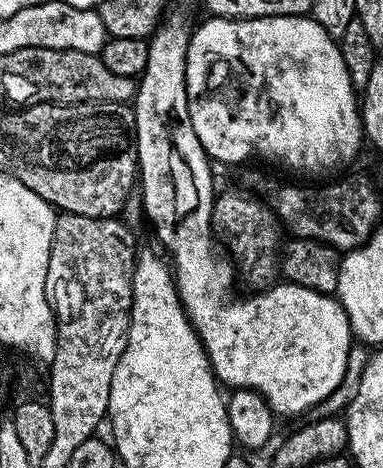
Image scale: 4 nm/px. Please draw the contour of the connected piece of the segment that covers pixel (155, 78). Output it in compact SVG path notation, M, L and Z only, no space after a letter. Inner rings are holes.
M163 22L158 30L150 36L148 42L148 65L142 72L136 83L136 90L132 100L134 108L134 120L136 121L136 141L138 142L138 178L140 180L140 195L142 191L142 207L146 210L146 215L150 218L150 223L154 226L154 235L170 250L169 258L172 260L172 270L174 273L174 284L178 290L178 296L185 309L187 317L190 319L192 330L198 335L202 343L202 348L210 359L210 369L214 373L219 384L230 386L230 389L246 388L262 395L275 416L281 415L302 415L305 411L313 412L318 404L325 401L327 397L340 385L345 377L346 366L352 354L350 341L352 342L352 332L348 317L341 304L334 295L325 295L316 289L308 289L304 285L296 285L285 281L275 282L273 285L255 290L254 295L246 295L243 299L234 296L234 275L236 279L236 268L229 258L220 250L219 244L214 238L214 230L210 227L212 221L212 209L214 208L214 175L210 172L212 160L200 145L200 137L196 137L196 129L192 129L192 117L188 113L188 93L186 92L186 54L192 31L182 23Z

